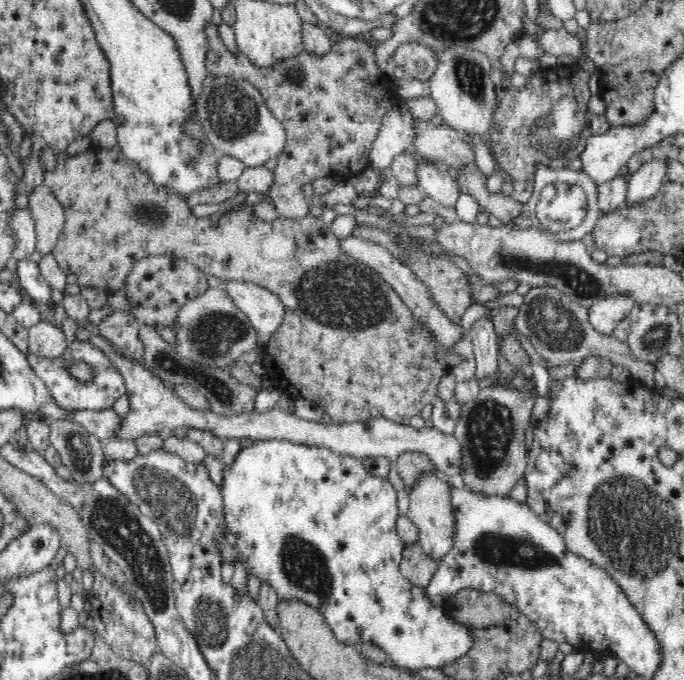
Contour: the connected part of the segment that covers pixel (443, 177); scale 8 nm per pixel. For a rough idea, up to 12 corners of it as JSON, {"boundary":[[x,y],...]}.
{"boundary":[[416,156],[417,185],[440,206],[454,207],[458,180]]}

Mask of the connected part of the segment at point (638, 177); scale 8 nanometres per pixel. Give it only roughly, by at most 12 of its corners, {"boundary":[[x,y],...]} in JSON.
{"boundary":[[658,156],[628,175],[625,202],[653,197],[666,181]]}

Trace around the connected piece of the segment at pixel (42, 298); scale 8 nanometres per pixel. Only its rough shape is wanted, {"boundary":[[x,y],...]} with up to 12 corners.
{"boundary":[[19,260],[20,287],[36,306],[51,304],[52,287],[37,263]]}

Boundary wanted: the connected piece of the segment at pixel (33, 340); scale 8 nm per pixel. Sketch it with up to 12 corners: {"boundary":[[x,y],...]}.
{"boundary":[[48,321],[28,329],[29,353],[59,358],[65,333]]}

